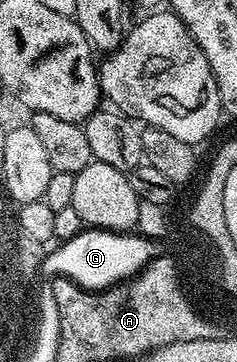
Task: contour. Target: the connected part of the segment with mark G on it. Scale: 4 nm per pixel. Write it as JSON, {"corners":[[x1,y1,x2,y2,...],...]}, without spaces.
{"corners":[[83,229,71,238,62,242,57,249,44,256,41,266,52,278,66,277,76,284,92,291,108,288,120,281,126,281,140,273,150,261,158,256,159,247,156,240,142,235,130,235,125,231,108,231,103,229]]}

